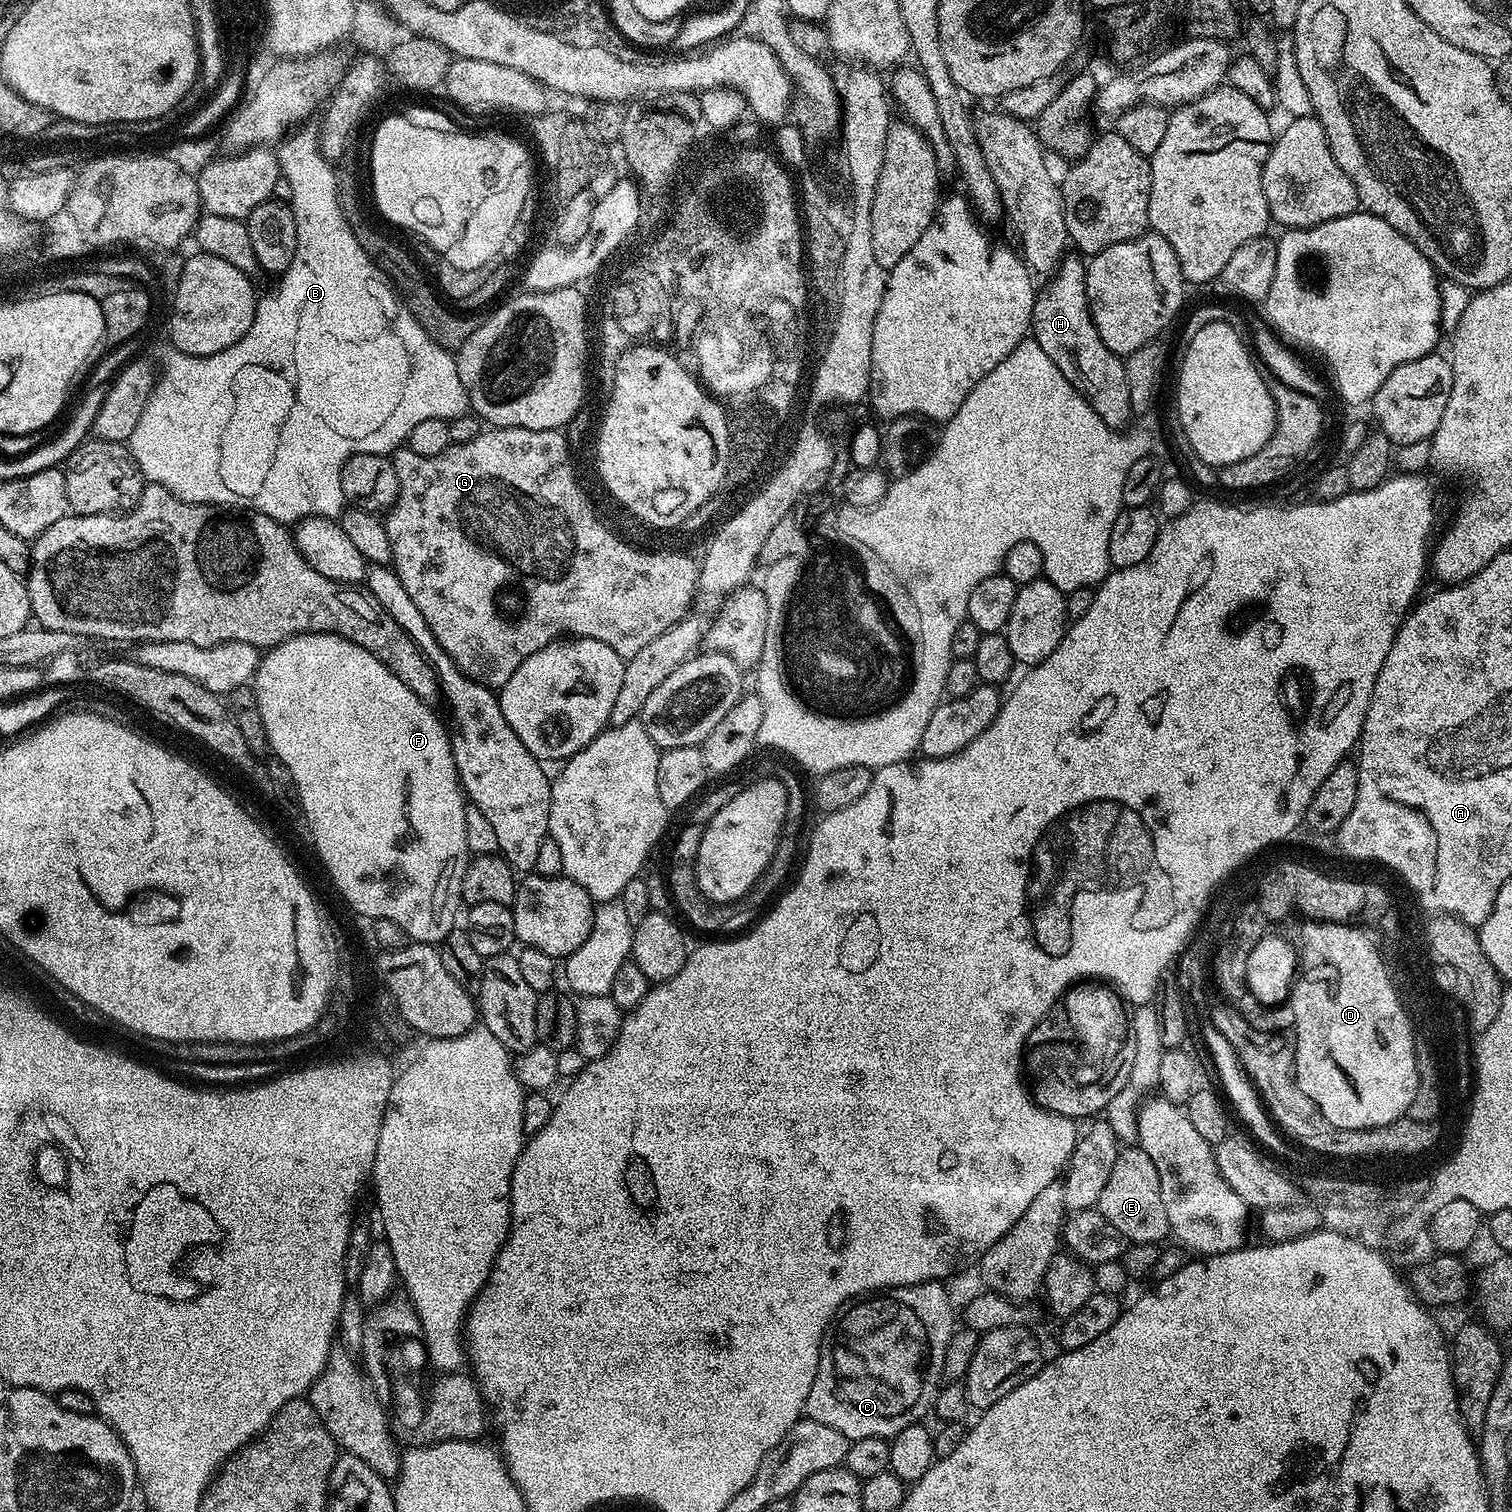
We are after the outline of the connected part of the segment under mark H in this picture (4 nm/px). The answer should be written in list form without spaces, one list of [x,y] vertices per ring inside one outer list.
[[[1065,255],[1055,272],[1047,277],[1045,284],[1048,285],[1036,293],[1030,336],[1038,342],[1038,346],[1042,346],[1042,350],[1046,350],[1050,362],[1054,362],[1054,366],[1058,366],[1058,370],[1062,370],[1069,382],[1084,395],[1085,402],[1092,407],[1094,414],[1098,414],[1098,418],[1102,418],[1102,422],[1111,428],[1120,430],[1134,416],[1125,361],[1114,355],[1106,342],[1102,342],[1098,326],[1094,326],[1086,294],[1087,273],[1085,261],[1079,255]]]

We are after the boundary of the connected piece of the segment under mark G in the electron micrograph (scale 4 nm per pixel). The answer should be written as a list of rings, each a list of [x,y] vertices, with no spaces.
[[[495,426],[482,430],[469,441],[461,444],[451,443],[437,456],[424,457],[407,446],[401,446],[391,457],[400,487],[398,498],[383,517],[384,529],[390,538],[391,567],[402,582],[402,586],[406,586],[406,594],[410,594],[410,599],[418,606],[422,618],[426,618],[427,625],[434,632],[434,638],[438,638],[438,646],[446,650],[446,654],[465,675],[474,682],[485,684],[487,688],[493,690],[503,688],[510,674],[514,674],[514,670],[518,670],[518,666],[522,666],[522,662],[526,662],[530,654],[561,638],[597,640],[610,646],[610,650],[614,650],[614,654],[618,654],[626,662],[634,658],[634,654],[638,654],[642,646],[654,642],[658,634],[670,630],[670,626],[678,623],[690,611],[695,599],[696,589],[692,587],[695,573],[688,560],[664,556],[660,550],[648,552],[643,547],[633,552],[635,543],[624,538],[617,543],[608,535],[608,531],[604,532],[601,528],[604,520],[599,515],[596,516],[595,510],[592,509],[592,504],[588,501],[579,478],[576,477],[572,459],[574,456],[568,447],[567,435],[561,429],[526,430]]]

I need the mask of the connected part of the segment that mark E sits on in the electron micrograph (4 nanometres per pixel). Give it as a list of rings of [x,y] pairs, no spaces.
[[[1139,1146],[1121,1150],[1114,1162],[1114,1171],[1102,1189],[1098,1211],[1104,1215],[1107,1224],[1124,1236],[1125,1241],[1160,1244],[1164,1239],[1169,1239],[1170,1218],[1166,1218],[1166,1205],[1162,1203],[1162,1182],[1158,1182],[1158,1169],[1146,1150]]]

